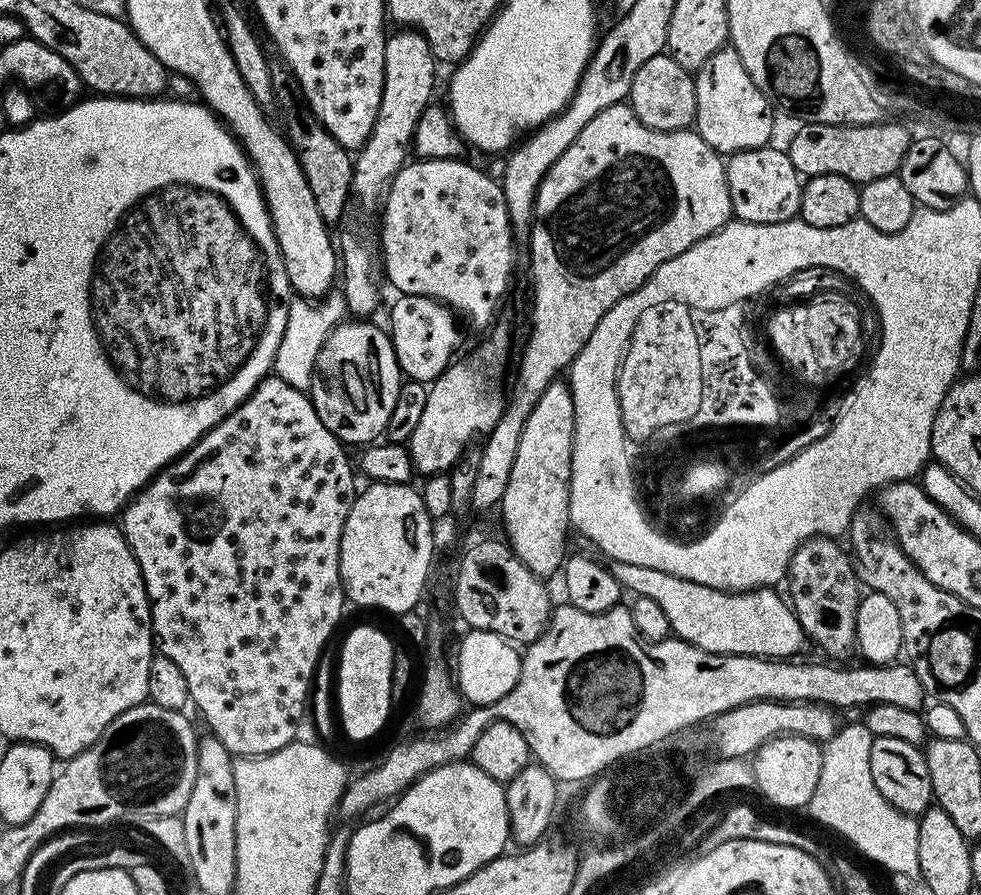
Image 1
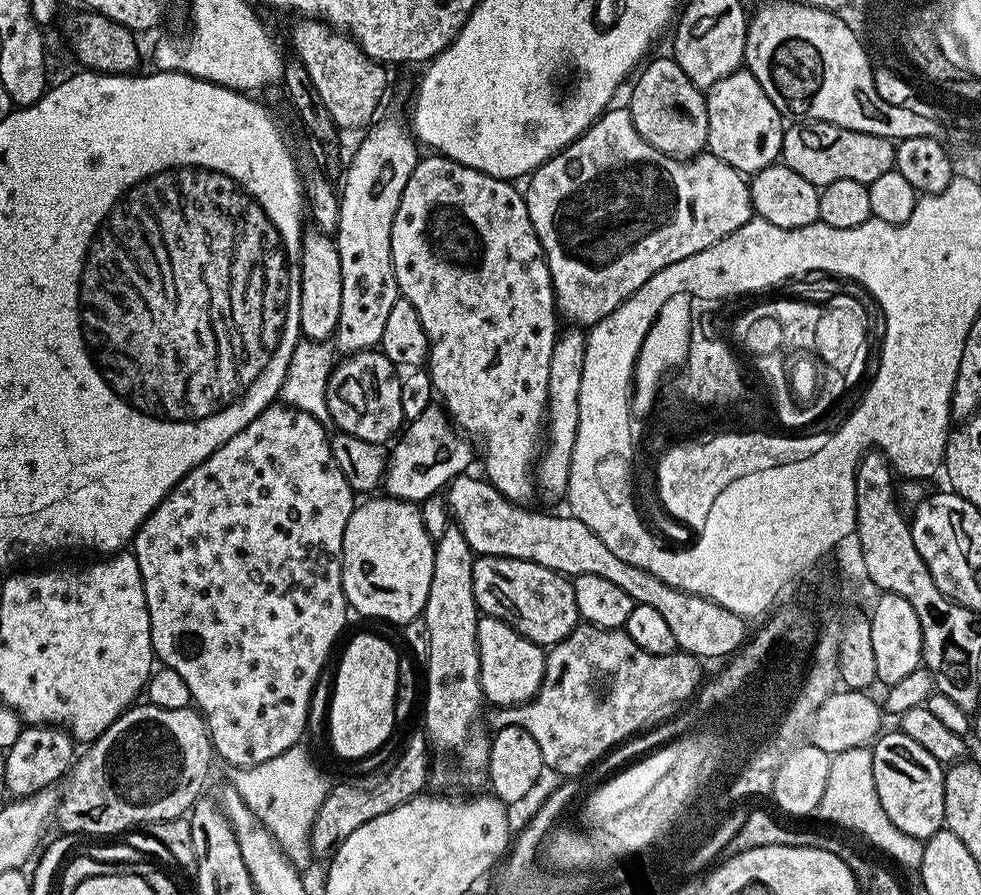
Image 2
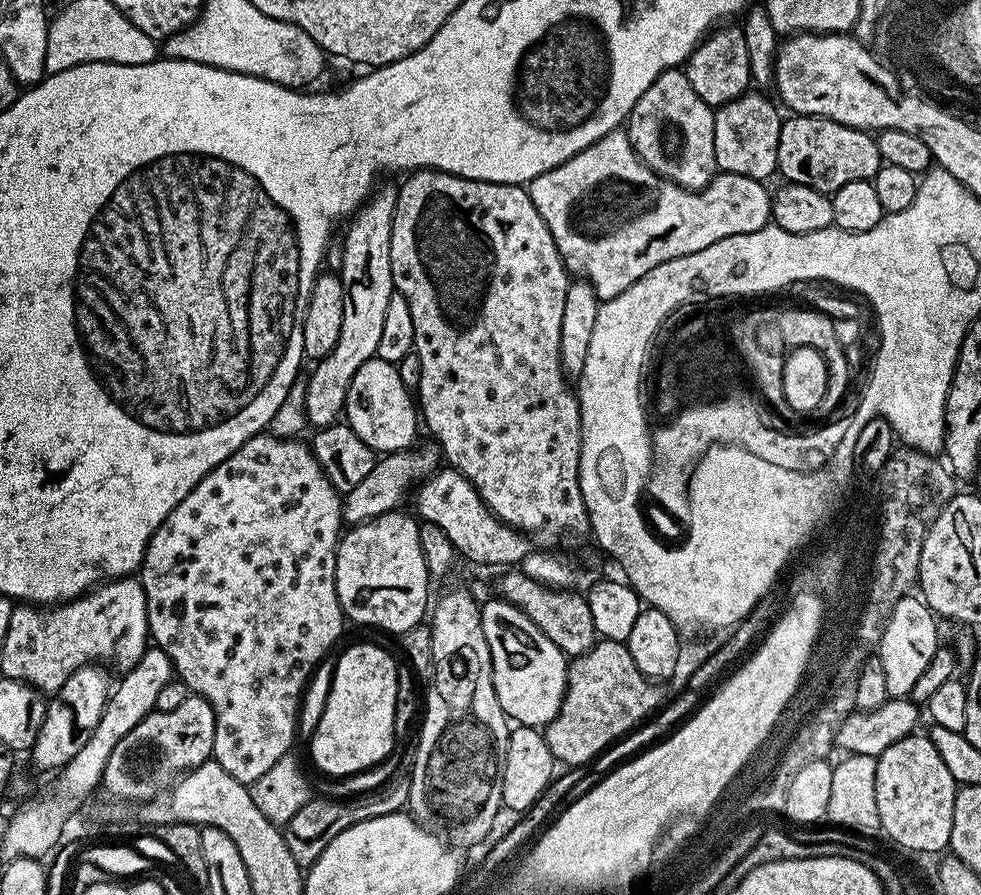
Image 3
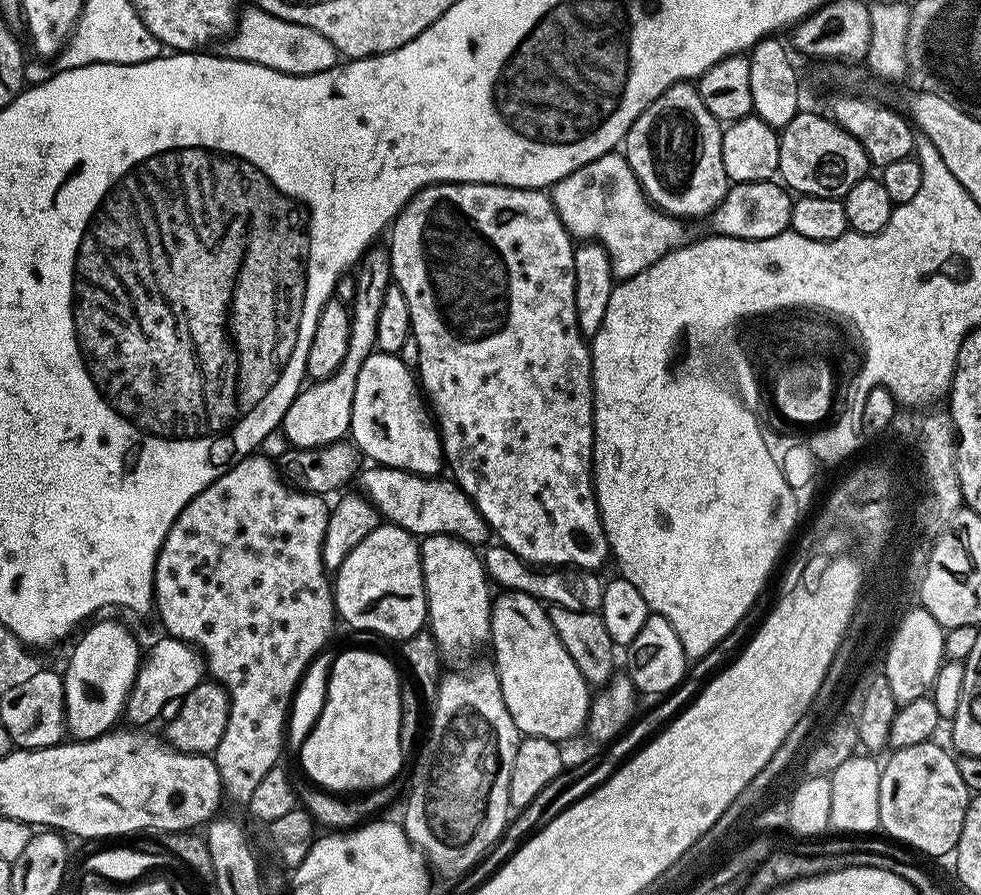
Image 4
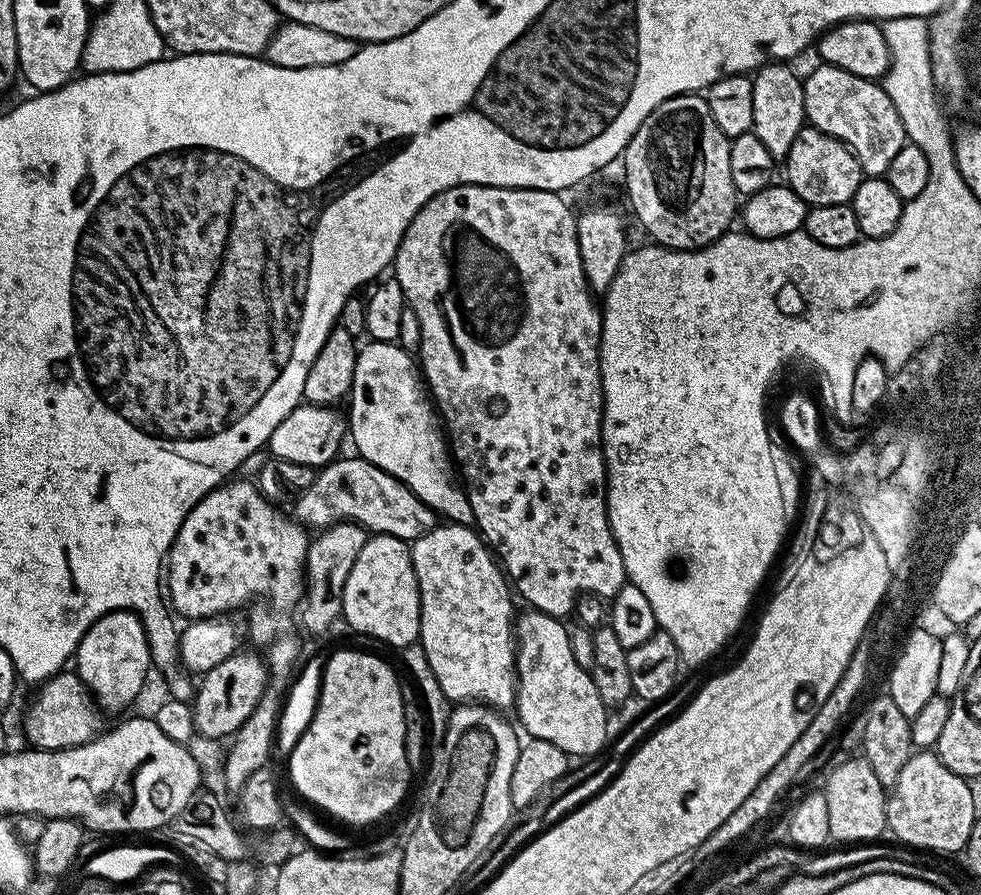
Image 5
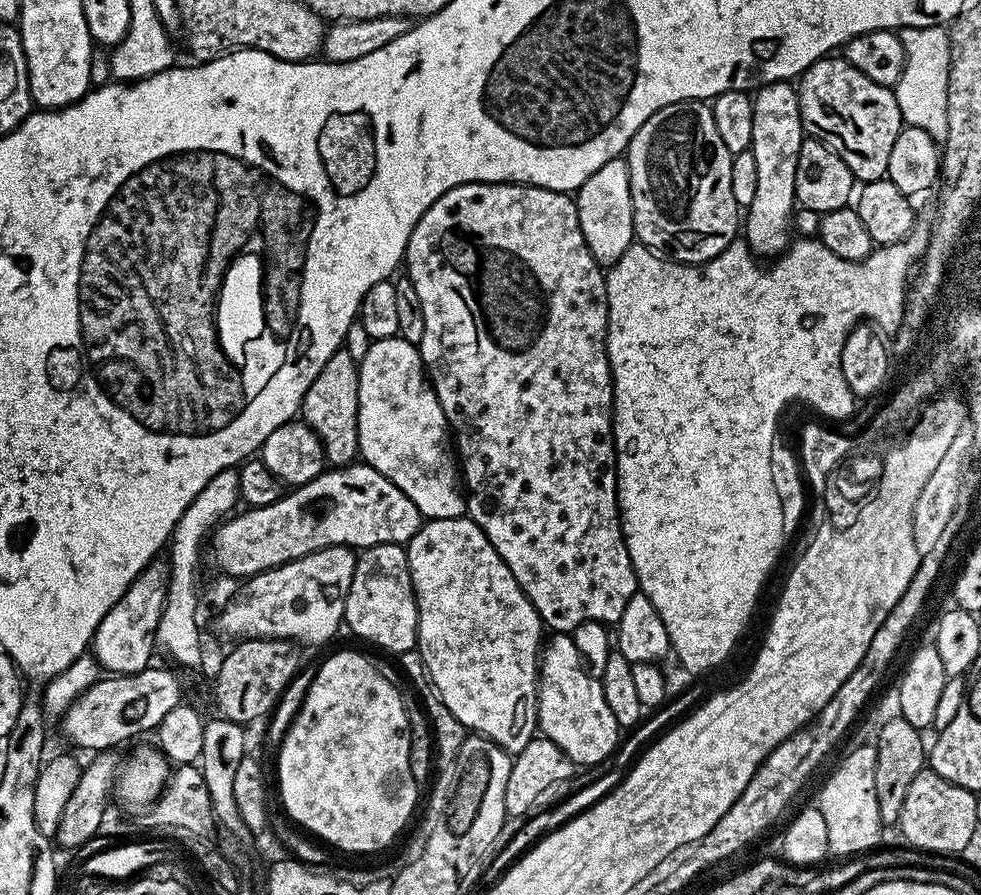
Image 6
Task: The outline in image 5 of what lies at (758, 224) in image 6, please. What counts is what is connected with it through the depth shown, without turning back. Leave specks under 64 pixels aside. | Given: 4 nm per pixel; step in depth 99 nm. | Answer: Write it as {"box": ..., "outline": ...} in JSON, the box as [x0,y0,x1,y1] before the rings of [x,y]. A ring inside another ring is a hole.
{"box":[752,62,805,158],"outline":[[[784,62],[765,64],[756,69],[752,76],[754,86],[754,122],[752,133],[766,146],[766,150],[774,158],[787,157],[790,146],[794,146],[794,138],[798,138],[798,130],[805,127],[804,114],[804,82],[796,72]]]}

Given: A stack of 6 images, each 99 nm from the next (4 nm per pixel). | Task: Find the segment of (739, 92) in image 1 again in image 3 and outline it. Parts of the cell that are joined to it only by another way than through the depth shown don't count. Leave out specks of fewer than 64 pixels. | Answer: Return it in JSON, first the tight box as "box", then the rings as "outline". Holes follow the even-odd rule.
{"box":[714,90,782,181],"outline":[[[749,90],[715,109],[714,158],[720,172],[733,172],[746,178],[767,181],[768,175],[777,171],[782,115],[775,103],[772,105],[766,97],[759,96],[755,91]]]}

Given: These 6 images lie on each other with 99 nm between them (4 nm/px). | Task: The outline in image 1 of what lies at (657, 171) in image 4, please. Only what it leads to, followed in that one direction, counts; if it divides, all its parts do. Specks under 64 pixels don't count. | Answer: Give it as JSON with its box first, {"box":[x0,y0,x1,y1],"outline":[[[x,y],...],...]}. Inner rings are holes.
{"box":[627,54,696,132],"outline":[[[661,54],[650,58],[650,62],[645,62],[642,70],[634,74],[627,103],[646,126],[659,132],[682,132],[696,118],[696,86],[693,77],[685,68],[678,66],[672,56]]]}

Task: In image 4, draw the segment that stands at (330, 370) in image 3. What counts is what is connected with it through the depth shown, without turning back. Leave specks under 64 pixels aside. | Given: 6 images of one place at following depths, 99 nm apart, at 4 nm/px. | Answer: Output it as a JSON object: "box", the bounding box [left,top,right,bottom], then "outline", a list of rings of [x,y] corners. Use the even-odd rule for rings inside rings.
{"box":[282,246,390,448],"outline":[[[380,246],[369,248],[358,265],[355,277],[356,293],[350,305],[352,321],[346,358],[342,358],[342,366],[338,366],[333,376],[301,387],[294,402],[290,402],[282,421],[282,431],[291,447],[321,448],[349,435],[354,410],[354,386],[358,386],[358,370],[362,370],[362,362],[366,362],[366,358],[372,355],[375,349],[378,310],[382,310],[382,298],[390,283],[387,251]]]}

